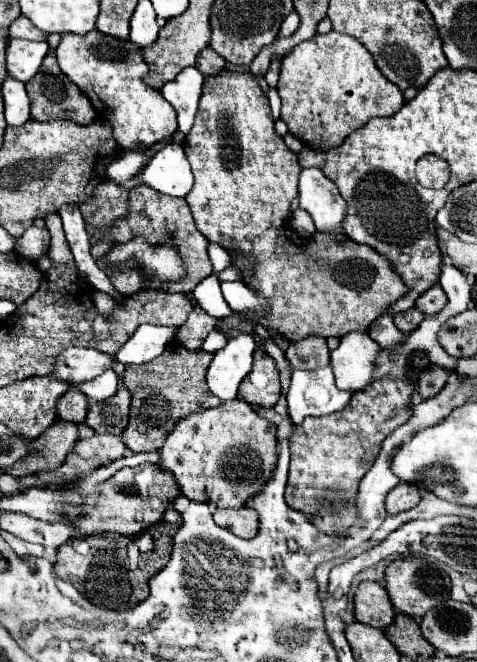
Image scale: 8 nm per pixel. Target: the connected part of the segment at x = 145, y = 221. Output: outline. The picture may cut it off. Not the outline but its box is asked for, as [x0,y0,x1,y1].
[107,187,213,293]

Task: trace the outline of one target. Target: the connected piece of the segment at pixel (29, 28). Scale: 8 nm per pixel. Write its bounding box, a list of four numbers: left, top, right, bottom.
[9,15,47,41]

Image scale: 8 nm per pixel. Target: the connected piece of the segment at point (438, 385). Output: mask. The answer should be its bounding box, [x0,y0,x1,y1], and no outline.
[417,367,447,399]

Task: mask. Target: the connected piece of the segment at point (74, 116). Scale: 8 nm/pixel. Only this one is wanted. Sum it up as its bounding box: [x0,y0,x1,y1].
[25,53,97,125]

